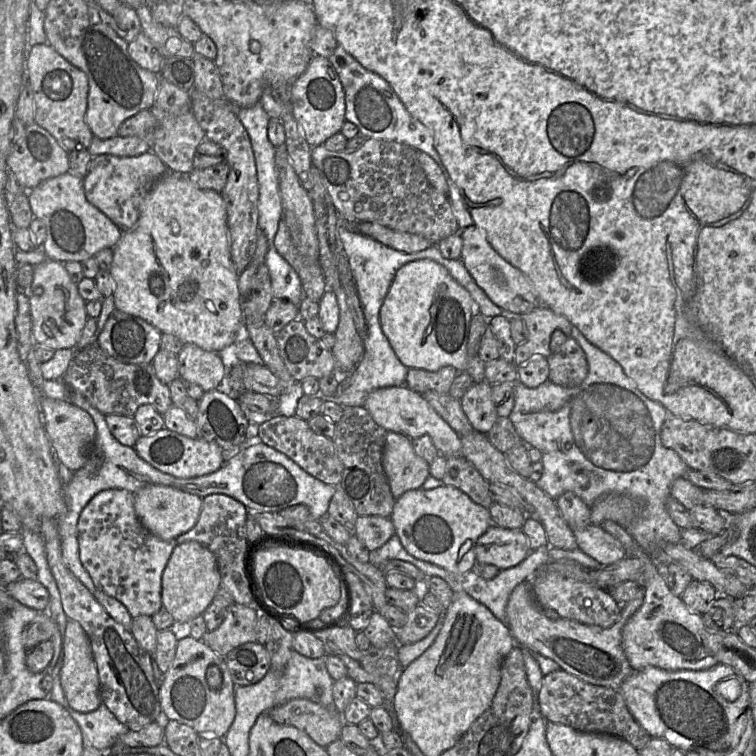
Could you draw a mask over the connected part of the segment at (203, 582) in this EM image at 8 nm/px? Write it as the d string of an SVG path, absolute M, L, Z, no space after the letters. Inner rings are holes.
M197 541L178 544L162 574L162 606L176 622L189 623L202 615L221 587L221 576L213 553Z

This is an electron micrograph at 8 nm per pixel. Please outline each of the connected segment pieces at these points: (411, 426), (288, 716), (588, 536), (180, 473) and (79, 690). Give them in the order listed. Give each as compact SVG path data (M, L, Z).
M406 385L383 387L373 390L366 398L363 407L372 419L386 431L406 435L410 439L429 436L443 456L461 455L461 437L432 408L423 396Z
M303 698L275 706L268 714L278 724L294 726L305 732L323 748L340 738L345 724L337 708L328 711L324 706Z
M590 524L581 530L572 530L578 548L602 566L608 566L626 558L622 544L601 526Z
M165 427L154 434L141 435L134 449L154 468L177 478L194 478L211 474L224 464L223 449L216 442L208 441L201 436L195 439L189 438Z
M68 619L63 640L63 664L60 670L60 682L71 708L88 713L96 710L102 703L98 670L90 641L82 626Z

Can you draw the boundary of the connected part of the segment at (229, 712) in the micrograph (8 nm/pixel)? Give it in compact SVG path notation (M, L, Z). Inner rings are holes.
M187 636L177 642L175 658L166 673L160 686L160 702L162 713L169 719L191 727L199 735L211 735L224 738L236 714L235 684L227 667L224 657L215 653L202 639L196 640ZM210 665L217 665L222 673L222 685L219 689L212 689L206 681L206 670Z

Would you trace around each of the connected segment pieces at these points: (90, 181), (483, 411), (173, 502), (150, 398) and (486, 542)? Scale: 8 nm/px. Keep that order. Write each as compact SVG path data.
M153 151L129 157L101 154L93 156L90 162L89 171L84 177L84 190L88 201L125 231L137 223L141 204L148 191L169 172Z
M487 381L473 383L460 398L463 412L475 431L487 434L497 418L491 395L492 385Z
M150 484L134 493L134 509L142 525L162 540L176 539L197 523L203 498L179 489Z
M98 341L76 350L62 380L72 391L83 395L104 415L119 414L132 417L144 404L151 404L164 415L173 405L168 384L157 377L152 363L121 362L108 355Z
M491 525L475 545L477 564L491 564L505 570L520 564L530 549L525 533Z

